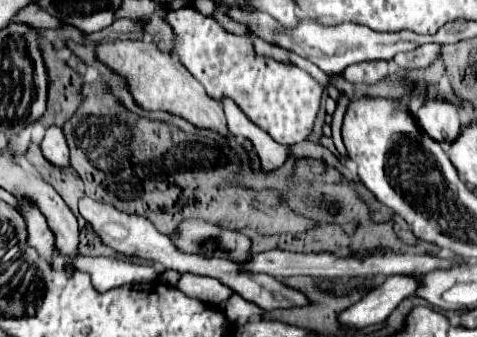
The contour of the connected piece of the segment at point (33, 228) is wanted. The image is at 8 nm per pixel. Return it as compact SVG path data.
M20 201L20 205L22 205L26 225L28 225L30 245L34 245L38 249L38 253L42 253L42 257L52 261L56 255L54 253L54 235L50 233L46 219L40 213L34 213L34 209L30 209L30 205L26 205L26 201Z

